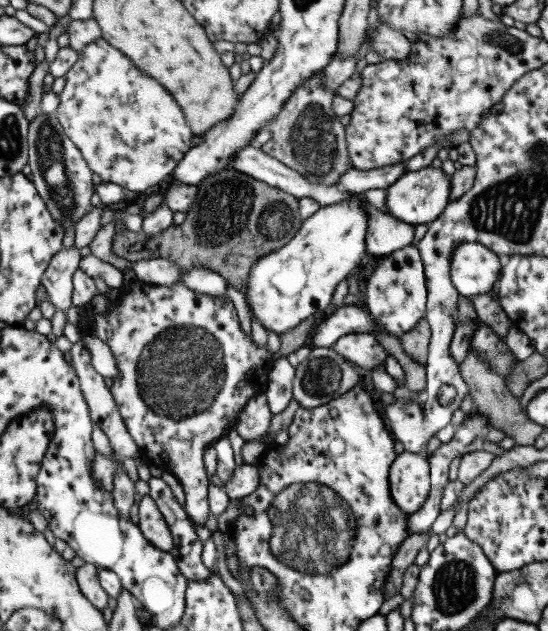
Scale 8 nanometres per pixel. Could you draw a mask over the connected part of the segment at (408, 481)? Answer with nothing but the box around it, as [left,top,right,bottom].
[390,451,431,514]

